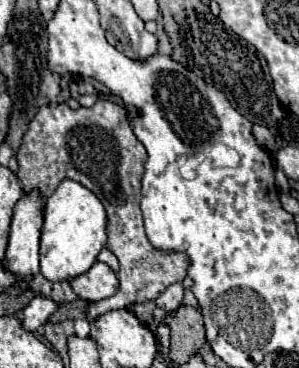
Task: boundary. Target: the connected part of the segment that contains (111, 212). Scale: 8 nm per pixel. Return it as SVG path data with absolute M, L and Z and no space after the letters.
M96 100L92 108L72 110L66 102L40 108L28 126L16 160L20 164L18 178L24 192L38 188L42 198L48 198L64 178L70 178L92 190L108 212L108 248L120 260L120 288L108 300L90 304L88 320L110 310L126 308L134 302L154 300L170 284L186 278L188 258L184 254L160 252L146 238L140 212L140 180L144 174L146 148L134 136L122 106L108 100Z

